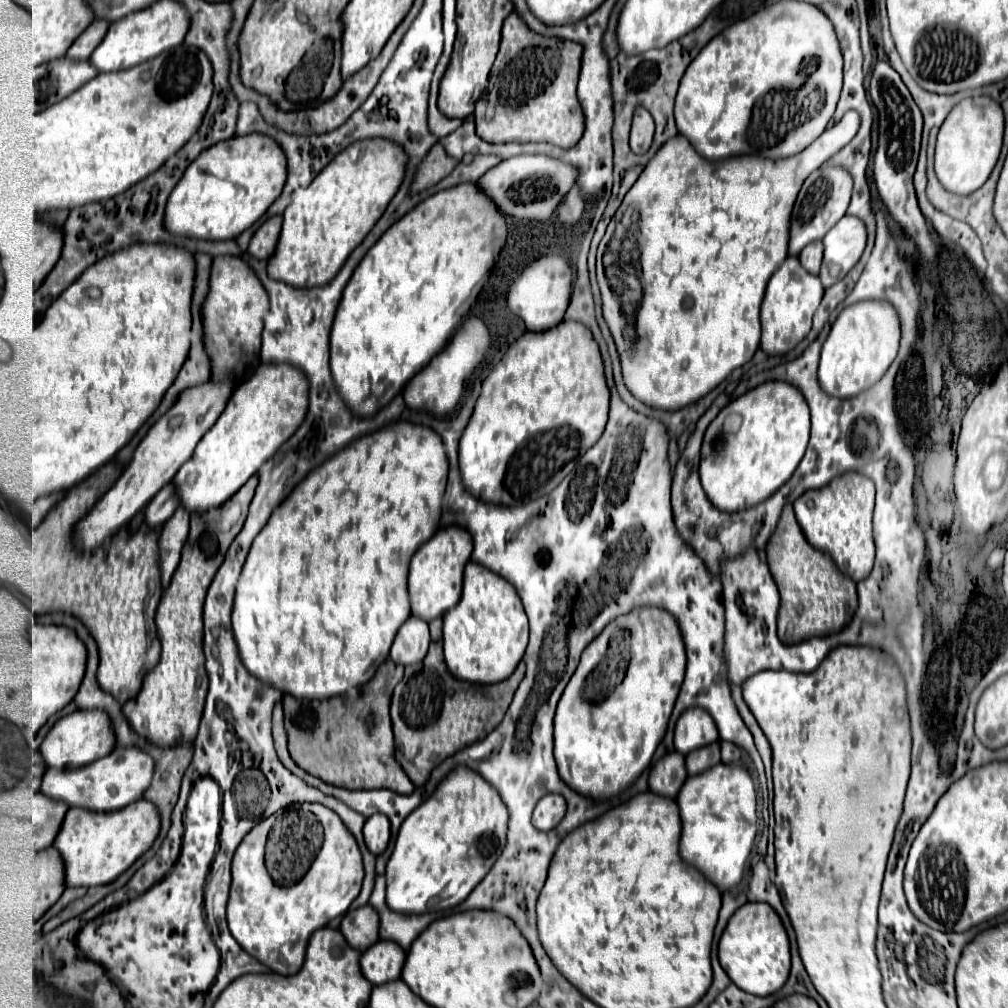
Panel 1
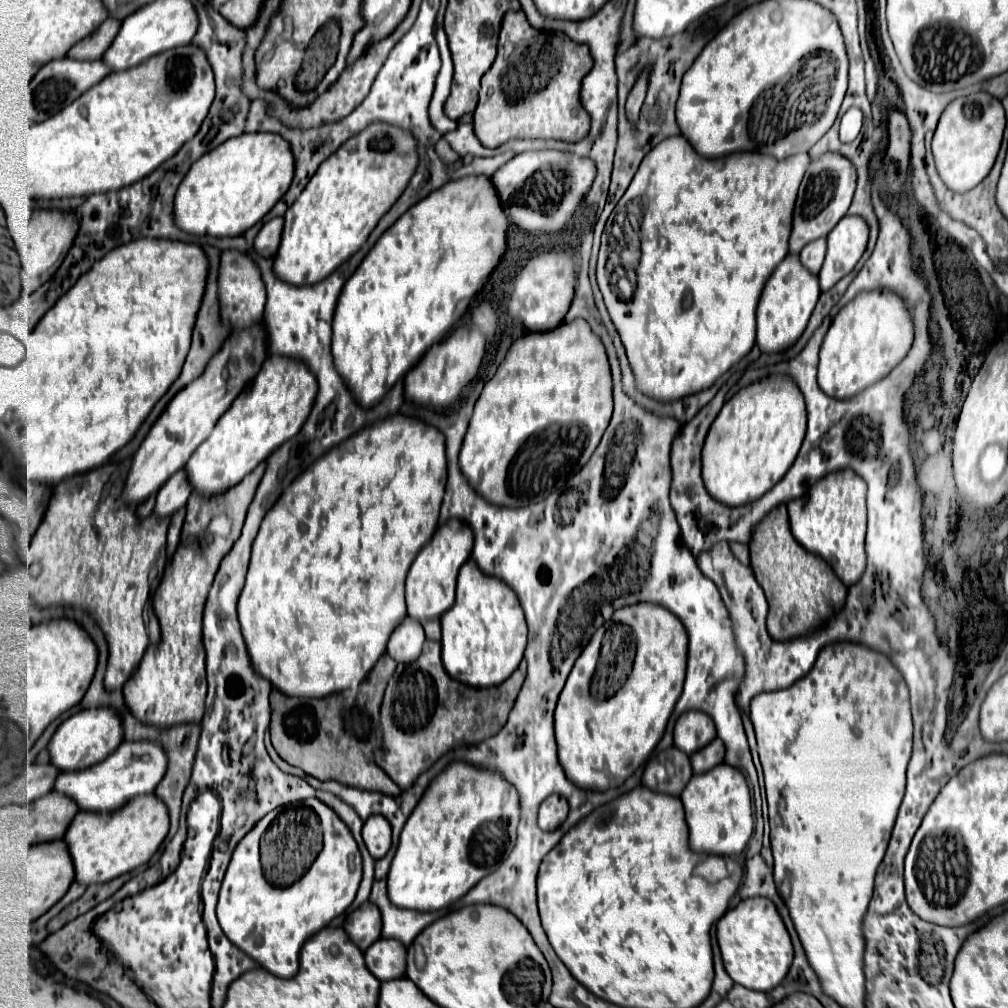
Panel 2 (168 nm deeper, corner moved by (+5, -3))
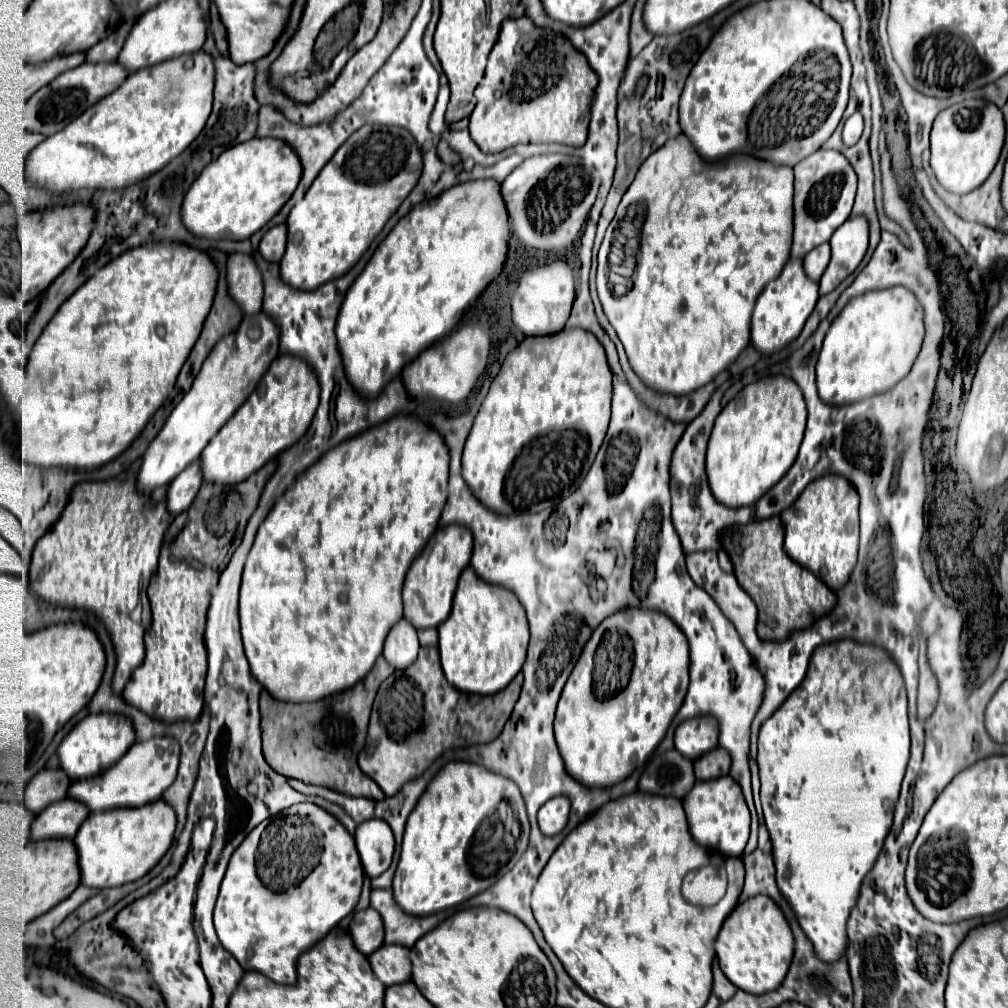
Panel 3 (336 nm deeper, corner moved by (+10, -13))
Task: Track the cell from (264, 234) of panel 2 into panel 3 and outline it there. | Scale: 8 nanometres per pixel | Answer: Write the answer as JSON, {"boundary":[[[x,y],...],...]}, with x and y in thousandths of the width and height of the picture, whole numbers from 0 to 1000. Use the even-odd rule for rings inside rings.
{"boundary":[[[277,222],[271,224],[259,238],[257,250],[261,252],[263,258],[267,260],[277,260],[283,252],[283,242],[285,242],[285,224]]]}

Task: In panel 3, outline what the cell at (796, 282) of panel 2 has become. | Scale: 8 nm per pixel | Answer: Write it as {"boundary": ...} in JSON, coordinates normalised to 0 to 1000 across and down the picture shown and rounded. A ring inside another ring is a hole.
{"boundary":[[[795,256],[783,258],[773,276],[765,278],[751,296],[745,319],[745,339],[749,347],[753,347],[755,351],[767,351],[779,345],[783,339],[787,339],[797,327],[799,317],[807,310],[811,296],[813,296],[813,282],[803,278],[803,274],[797,268],[797,258]]]}

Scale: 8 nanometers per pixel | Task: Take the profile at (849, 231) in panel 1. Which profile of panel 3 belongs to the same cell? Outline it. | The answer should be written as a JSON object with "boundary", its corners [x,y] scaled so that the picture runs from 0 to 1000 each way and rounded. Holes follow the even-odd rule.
{"boundary":[[[858,214],[842,216],[824,236],[824,260],[813,278],[813,290],[822,292],[856,258],[862,242],[862,220]]]}

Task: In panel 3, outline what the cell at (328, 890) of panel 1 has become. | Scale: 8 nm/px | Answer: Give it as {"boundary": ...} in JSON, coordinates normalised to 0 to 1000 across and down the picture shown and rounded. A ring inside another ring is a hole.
{"boundary":[[[297,798],[295,806],[307,808],[307,813],[316,817],[316,823],[322,827],[320,853],[316,855],[316,861],[313,861],[297,881],[289,881],[289,885],[281,885],[281,889],[265,885],[265,881],[253,873],[253,837],[257,837],[261,823],[261,819],[255,819],[231,845],[213,899],[213,923],[221,940],[235,948],[243,962],[257,962],[277,976],[295,974],[297,948],[320,933],[320,929],[338,911],[350,905],[360,879],[356,845],[350,829],[340,821],[340,817],[313,798]]]}

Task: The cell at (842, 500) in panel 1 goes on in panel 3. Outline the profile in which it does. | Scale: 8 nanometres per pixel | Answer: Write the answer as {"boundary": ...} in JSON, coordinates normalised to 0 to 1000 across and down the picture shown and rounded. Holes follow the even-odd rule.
{"boundary":[[[820,470],[813,476],[801,480],[795,492],[785,500],[785,504],[775,508],[779,522],[779,548],[813,571],[824,585],[832,585],[840,575],[850,558],[852,540],[852,492],[850,486],[836,472]]]}

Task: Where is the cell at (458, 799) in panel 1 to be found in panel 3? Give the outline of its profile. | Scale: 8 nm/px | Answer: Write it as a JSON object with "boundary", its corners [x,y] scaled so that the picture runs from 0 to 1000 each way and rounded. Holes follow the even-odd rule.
{"boundary":[[[445,756],[441,762],[426,776],[424,784],[416,792],[414,800],[404,812],[400,839],[398,839],[398,851],[396,859],[390,871],[390,889],[394,897],[410,909],[424,909],[441,901],[447,901],[451,897],[457,897],[471,887],[483,883],[487,877],[491,877],[499,867],[503,867],[511,855],[517,851],[517,847],[523,841],[525,833],[525,813],[519,798],[519,790],[509,774],[503,774],[497,768],[491,768],[483,762],[477,762],[475,758],[467,756]],[[459,760],[469,760],[465,766],[461,766]],[[501,794],[501,821],[499,821],[499,810],[493,810],[495,800]],[[481,813],[481,825],[473,825],[473,821]],[[513,813],[513,821],[507,821],[505,815]]]}

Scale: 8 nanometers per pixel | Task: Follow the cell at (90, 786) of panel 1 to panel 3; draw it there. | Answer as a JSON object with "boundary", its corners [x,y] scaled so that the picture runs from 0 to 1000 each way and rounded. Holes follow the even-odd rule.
{"boundary":[[[150,732],[146,736],[136,736],[128,746],[112,758],[106,766],[76,774],[68,782],[68,790],[88,800],[90,806],[100,806],[108,802],[136,802],[154,796],[162,786],[174,776],[174,766],[178,760],[178,736],[170,732]]]}

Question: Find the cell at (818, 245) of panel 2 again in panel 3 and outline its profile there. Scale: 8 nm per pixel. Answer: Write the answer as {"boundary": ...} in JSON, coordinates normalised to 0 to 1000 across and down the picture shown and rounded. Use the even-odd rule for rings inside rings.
{"boundary":[[[814,242],[811,244],[809,248],[805,248],[801,254],[799,254],[799,270],[805,278],[813,278],[822,262],[822,256],[824,256],[824,246],[822,242]]]}

